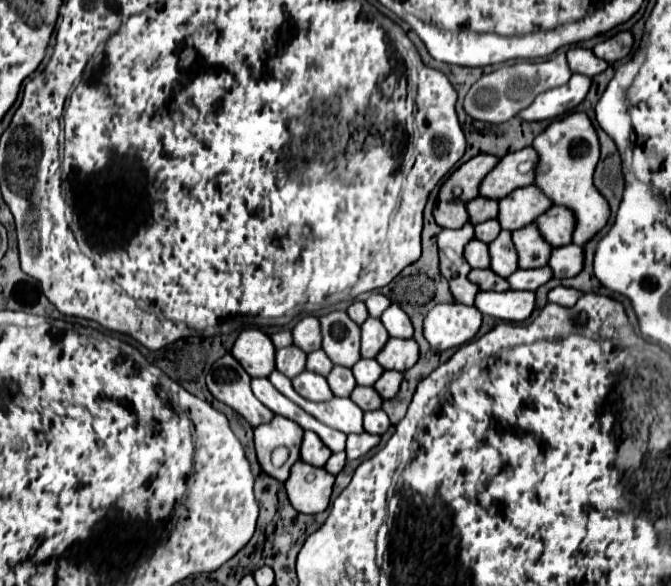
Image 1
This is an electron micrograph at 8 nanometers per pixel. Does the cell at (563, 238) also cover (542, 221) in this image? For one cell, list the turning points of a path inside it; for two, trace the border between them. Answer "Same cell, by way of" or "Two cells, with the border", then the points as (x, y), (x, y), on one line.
Same cell, by way of (565, 234)

